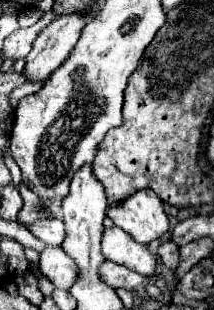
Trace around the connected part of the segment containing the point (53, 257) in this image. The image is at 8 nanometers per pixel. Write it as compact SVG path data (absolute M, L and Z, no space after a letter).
M47 246L39 254L39 268L45 274L45 278L49 278L55 284L55 288L61 290L69 290L79 278L77 262L71 256L67 256L59 246Z

